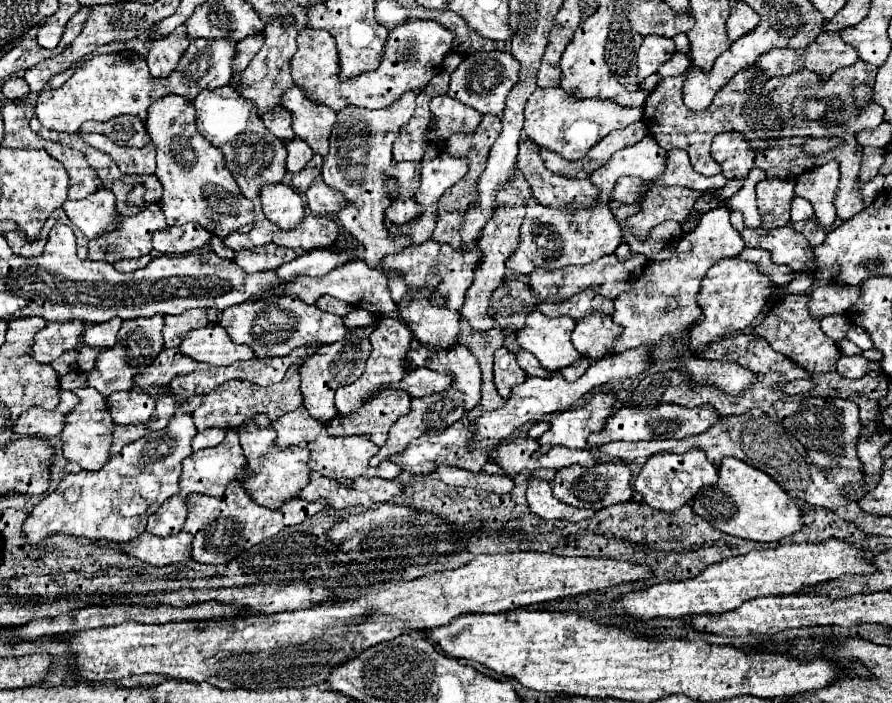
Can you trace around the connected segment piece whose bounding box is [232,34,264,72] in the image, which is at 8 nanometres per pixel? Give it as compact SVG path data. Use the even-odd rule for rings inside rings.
M256 34L256 36L248 36L246 40L236 44L236 56L232 60L232 70L234 72L244 72L244 68L248 68L248 62L256 56L256 52L260 50L260 46L264 44L264 34Z

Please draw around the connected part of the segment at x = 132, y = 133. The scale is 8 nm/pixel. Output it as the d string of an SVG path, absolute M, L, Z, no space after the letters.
M118 116L118 118L112 118L108 122L84 122L80 126L82 132L96 132L96 134L104 134L108 136L114 144L118 146L144 146L146 140L144 140L144 134L146 134L146 128L142 124L142 120L138 116Z

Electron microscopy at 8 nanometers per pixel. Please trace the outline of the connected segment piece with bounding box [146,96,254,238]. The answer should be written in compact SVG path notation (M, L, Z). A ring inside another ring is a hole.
M164 96L154 100L146 118L148 134L156 144L156 178L162 182L162 212L168 226L198 222L218 238L226 238L254 220L254 204L240 194L232 172L224 168L224 154L196 130L194 106L182 96Z

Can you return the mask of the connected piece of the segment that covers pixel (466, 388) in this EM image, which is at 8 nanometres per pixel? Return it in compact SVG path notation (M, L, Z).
M412 342L412 350L408 354L408 360L414 364L414 366L424 366L424 368L430 368L430 370L436 370L436 372L442 372L442 374L452 374L452 386L460 392L464 392L464 408L466 410L472 410L478 406L480 402L480 388L482 388L482 372L480 372L480 366L476 362L476 358L472 356L472 352L464 346L454 346L450 350L440 350L436 352L436 348L424 348L420 342Z

